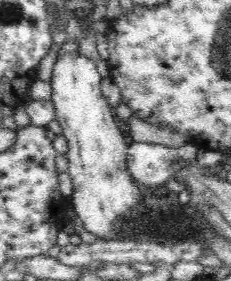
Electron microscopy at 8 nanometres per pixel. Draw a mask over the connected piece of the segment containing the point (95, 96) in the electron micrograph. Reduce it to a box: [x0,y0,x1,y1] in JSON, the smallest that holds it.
[50,53,141,240]

